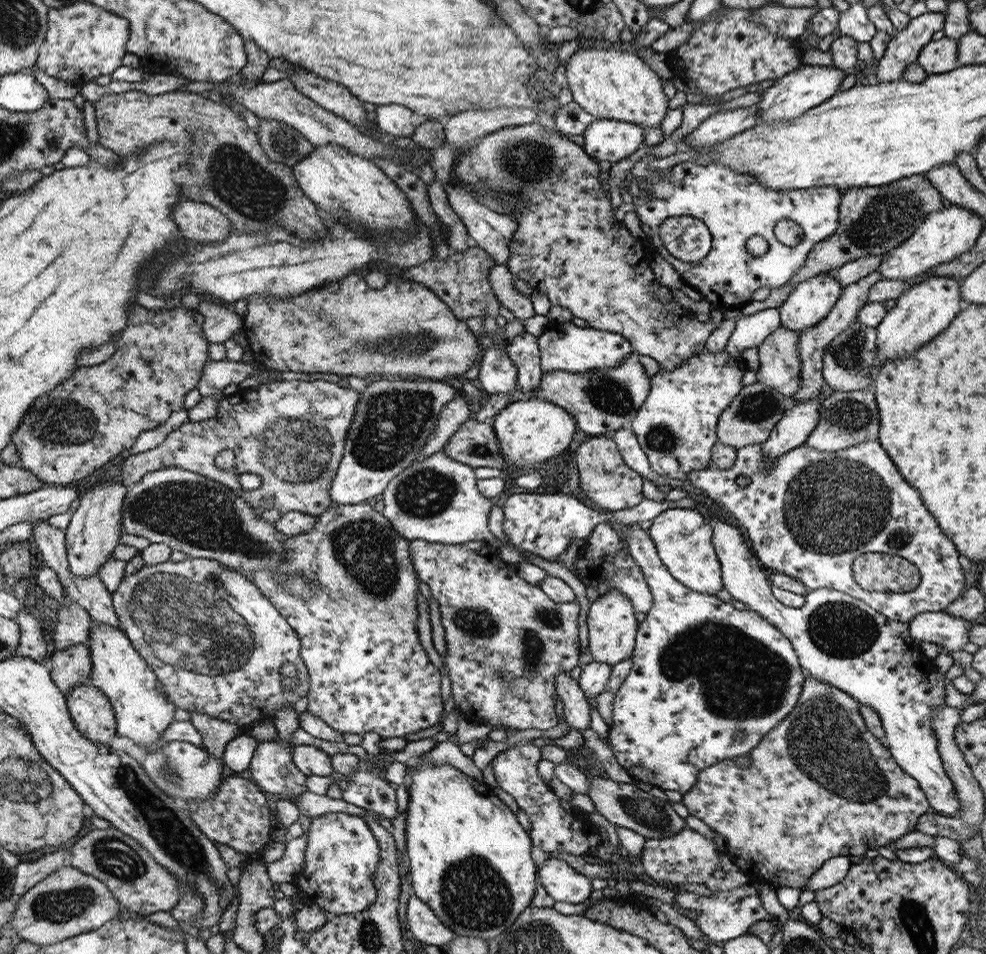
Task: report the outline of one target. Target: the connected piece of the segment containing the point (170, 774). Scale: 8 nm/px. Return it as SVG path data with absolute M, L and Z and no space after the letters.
M182 741L164 743L162 750L148 753L141 765L165 794L177 799L183 805L188 799L202 801L212 797L215 791L219 790L221 778L227 772L220 759L204 746Z

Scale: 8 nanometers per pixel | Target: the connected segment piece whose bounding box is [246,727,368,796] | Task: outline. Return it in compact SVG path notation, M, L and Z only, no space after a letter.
M302 728L296 729L292 737L288 741L280 739L280 736L277 734L276 737L272 739L266 739L263 741L258 741L258 747L254 751L252 760L247 769L247 777L251 781L256 783L264 792L270 794L283 794L285 796L298 796L302 795L304 792L307 792L305 774L293 763L293 753L290 753L292 748L300 745L314 745L320 747L324 751L328 751L332 756L338 754L352 754L358 758L358 761L365 762L366 750L362 746L350 746L346 742L331 742L317 737L312 736L306 730Z

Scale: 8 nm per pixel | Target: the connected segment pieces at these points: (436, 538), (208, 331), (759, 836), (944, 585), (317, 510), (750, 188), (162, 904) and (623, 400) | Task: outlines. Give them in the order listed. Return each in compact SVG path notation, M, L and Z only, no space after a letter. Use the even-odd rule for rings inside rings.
M438 451L422 462L414 462L397 474L382 493L383 515L404 538L440 544L462 544L470 541L493 542L488 516L494 498L484 497L477 487L471 466L456 462Z
M202 302L196 312L210 344L222 344L232 339L234 332L244 326L242 316L218 304Z
M806 676L803 688L798 697L793 712L788 714L778 724L777 728L772 729L760 742L748 752L750 764L746 768L741 768L734 759L722 760L718 764L710 765L700 772L697 786L683 796L684 806L689 814L703 820L712 830L720 833L726 842L726 855L740 868L749 878L756 878L774 888L790 887L806 889L806 882L810 876L830 858L835 856L860 856L867 850L878 849L880 846L887 846L892 840L902 838L910 831L916 831L918 818L923 813L931 811L932 808L926 794L922 791L919 783L904 772L888 747L878 741L876 735L872 734L865 725L865 721L859 712L859 702L848 695L844 690L836 689L836 686L821 682L812 676Z
M878 441L862 442L862 444L852 446L847 450L832 451L830 454L810 449L806 444L804 444L799 448L784 454L782 458L778 458L774 464L764 462L764 458L762 458L761 446L762 445L756 444L738 449L734 466L732 466L732 468L728 468L728 470L720 470L720 468L711 465L709 468L706 468L706 470L692 470L692 472L688 473L686 478L688 478L688 480L690 480L698 490L715 500L718 506L721 506L724 510L726 510L726 512L728 512L726 513L726 516L734 521L735 524L738 524L740 530L742 530L742 534L744 534L744 538L748 538L748 540L750 540L749 546L752 548L754 555L758 557L758 560L760 560L761 564L768 571L775 571L798 579L804 586L808 587L810 591L829 588L843 592L844 594L849 594L850 596L869 604L874 610L877 610L886 618L889 618L894 622L902 623L910 622L910 619L914 618L914 616L920 613L941 612L946 609L950 603L953 603L963 594L962 588L964 588L964 582L966 582L966 579L964 579L965 575L962 571L963 565L960 562L956 545L952 543L952 539L946 537L946 533L942 531L942 528L940 528L940 525L938 525L938 521L936 521L934 516L932 516L930 511L928 511L928 509L924 506L922 499L920 498L920 494L918 494L918 490L916 490L916 488L912 488L912 486L910 486L910 484L908 484L908 482L906 482L906 480L900 476L900 472L898 472L898 470L896 470L896 466L894 466L894 461L890 459L890 455L888 455L886 450L879 444ZM739 476L746 476L748 480L751 480L751 483L749 483L747 486L739 486L736 483L736 478ZM868 553L895 554L901 556L902 558L908 559L908 561L912 561L912 563L914 563L920 571L921 583L914 590L904 592L874 592L863 589L855 581L852 566L857 556Z
M314 377L310 380L274 380L260 384L256 388L244 388L232 395L221 395L218 411L206 420L182 424L166 436L166 440L159 446L143 453L132 454L123 461L122 483L128 488L140 482L148 473L162 470L162 468L182 468L204 475L230 490L234 490L244 502L252 508L260 506L280 510L282 513L298 511L304 514L319 515L334 504L331 498L332 481L339 472L340 461L343 460L347 437L359 406L360 392L350 387L338 385L336 379L328 377ZM222 450L234 452L234 470L224 472L216 466L216 454ZM252 472L261 476L260 487L255 490L244 490L238 481L240 474Z
M685 161L676 164L667 175L674 184L674 194L668 200L652 196L639 199L630 208L642 223L650 227L652 243L662 258L677 270L681 284L692 294L707 299L716 313L740 308L752 301L753 292L762 286L778 288L790 281L802 268L812 248L836 233L840 220L843 192L835 187L773 191L764 188L753 177L732 171L720 162L698 166L695 162ZM682 215L702 220L712 238L708 255L696 263L672 256L659 236L659 229L666 218ZM782 218L792 219L804 230L804 239L797 246L789 248L775 238L773 229ZM756 234L768 242L769 249L764 256L749 255L745 248L747 239Z
M114 827L107 829L94 829L80 838L71 848L71 865L82 872L102 881L118 902L127 908L128 913L149 915L165 910L170 912L180 901L181 885L174 874L170 874L164 866L160 866L155 858L144 846L136 842L134 838L124 834Z
M633 351L618 368L596 368L586 374L570 374L564 370L544 372L538 390L532 393L568 410L578 422L580 430L589 435L603 436L630 422L649 395L650 378L644 372L640 357L638 352Z

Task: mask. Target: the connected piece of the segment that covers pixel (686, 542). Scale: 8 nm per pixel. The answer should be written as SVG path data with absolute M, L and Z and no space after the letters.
M668 508L652 519L649 535L668 572L690 590L715 595L724 588L720 560L712 546L714 528L697 509Z

